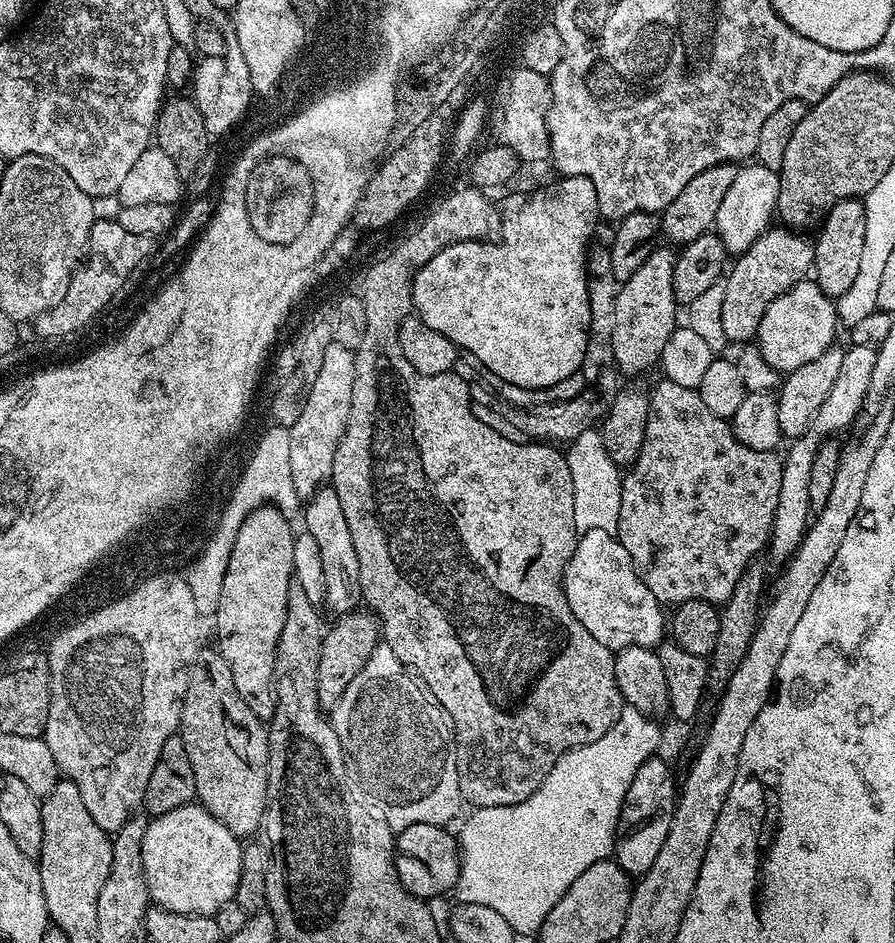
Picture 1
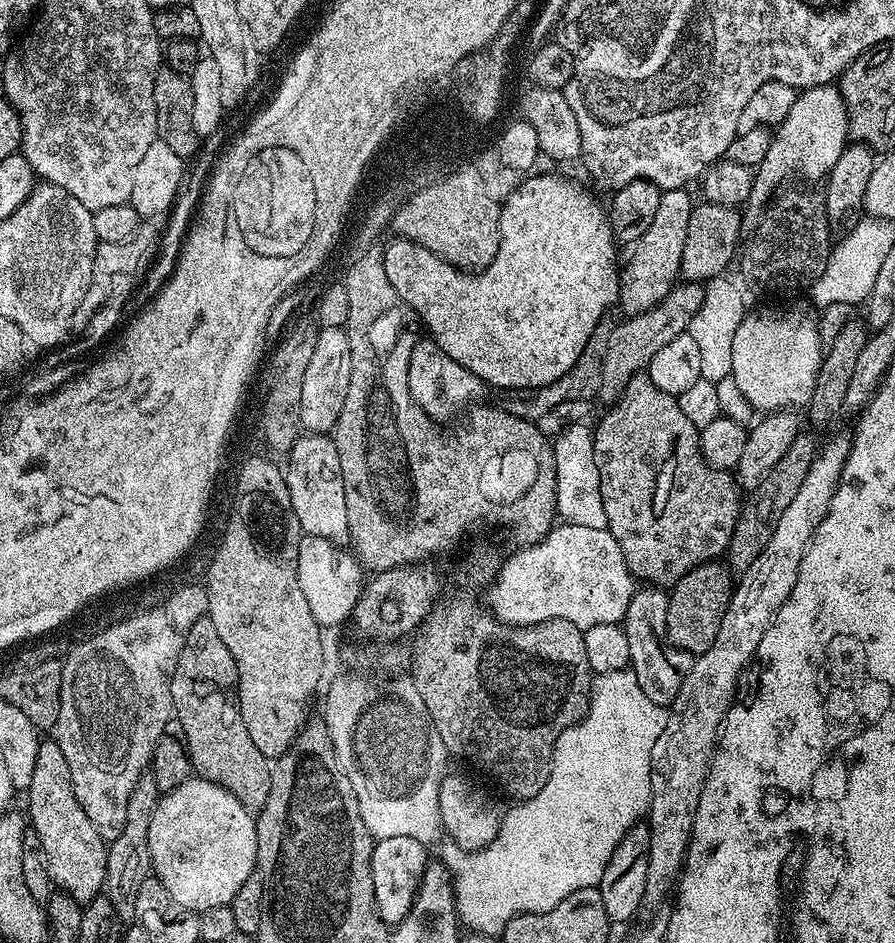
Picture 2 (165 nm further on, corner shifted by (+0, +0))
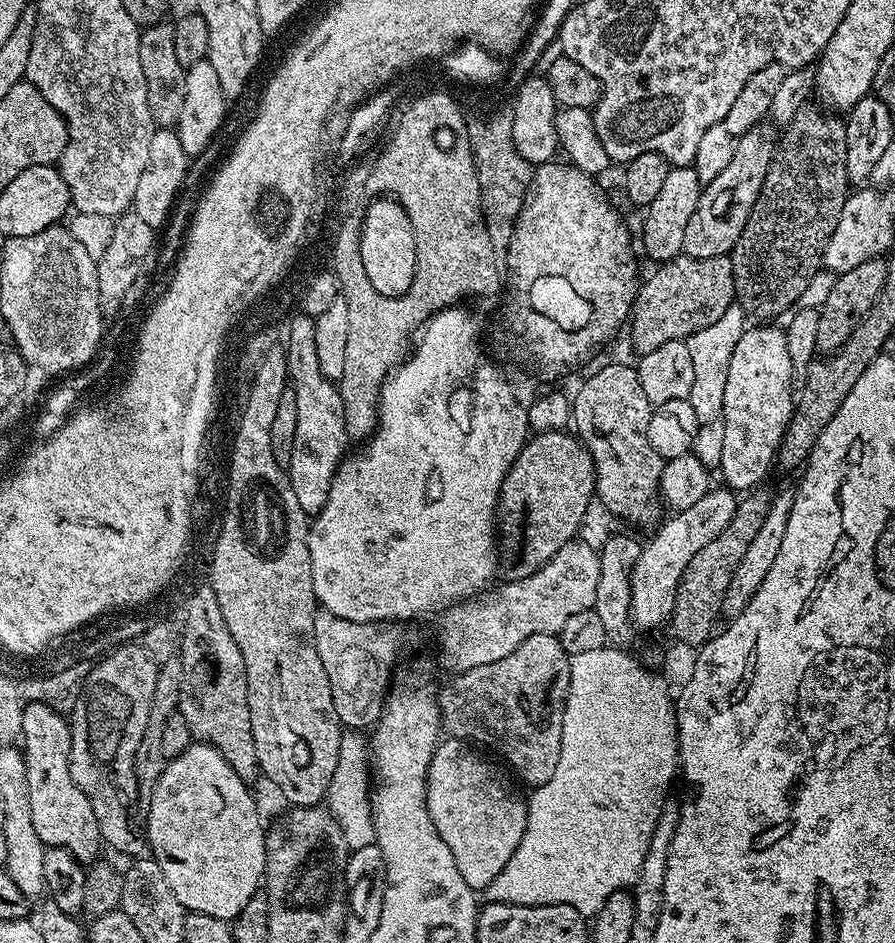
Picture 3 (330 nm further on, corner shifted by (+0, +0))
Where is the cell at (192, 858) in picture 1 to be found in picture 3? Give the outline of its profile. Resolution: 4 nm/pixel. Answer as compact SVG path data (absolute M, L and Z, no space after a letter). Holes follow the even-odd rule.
M194 742L185 752L178 754L178 758L165 763L162 778L158 778L158 786L154 786L152 797L146 802L146 808L148 808L146 844L150 849L151 859L156 860L158 866L162 866L162 874L166 874L166 882L170 882L170 890L174 890L174 898L178 898L178 902L182 902L184 909L189 912L214 914L214 918L222 918L231 922L236 919L242 906L246 906L246 902L250 902L250 898L254 898L254 894L261 891L264 867L266 866L266 846L264 845L266 827L264 828L263 822L260 821L256 800L248 793L248 788L249 785L246 781L238 778L238 774L234 774L234 770L230 770L230 762L226 762L226 758L222 758L222 754L218 754L218 750L214 750L208 744Z

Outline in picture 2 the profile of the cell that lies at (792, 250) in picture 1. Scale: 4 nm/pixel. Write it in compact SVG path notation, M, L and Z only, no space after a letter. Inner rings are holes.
M831 83L815 84L812 88L803 89L797 95L794 106L790 106L790 114L786 114L784 121L776 125L770 150L766 150L766 158L762 158L762 162L755 165L750 198L742 212L743 223L754 226L773 197L789 182L823 181L827 178L830 170L834 170L834 162L842 158L849 140L846 102L839 87Z

